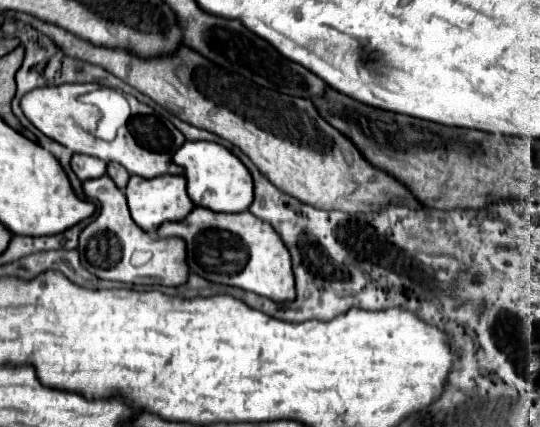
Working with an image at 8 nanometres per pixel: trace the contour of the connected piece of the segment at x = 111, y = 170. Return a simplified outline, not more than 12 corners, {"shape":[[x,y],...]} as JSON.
{"shape":[[108,164],[108,176],[124,190],[130,174],[120,164]]}

